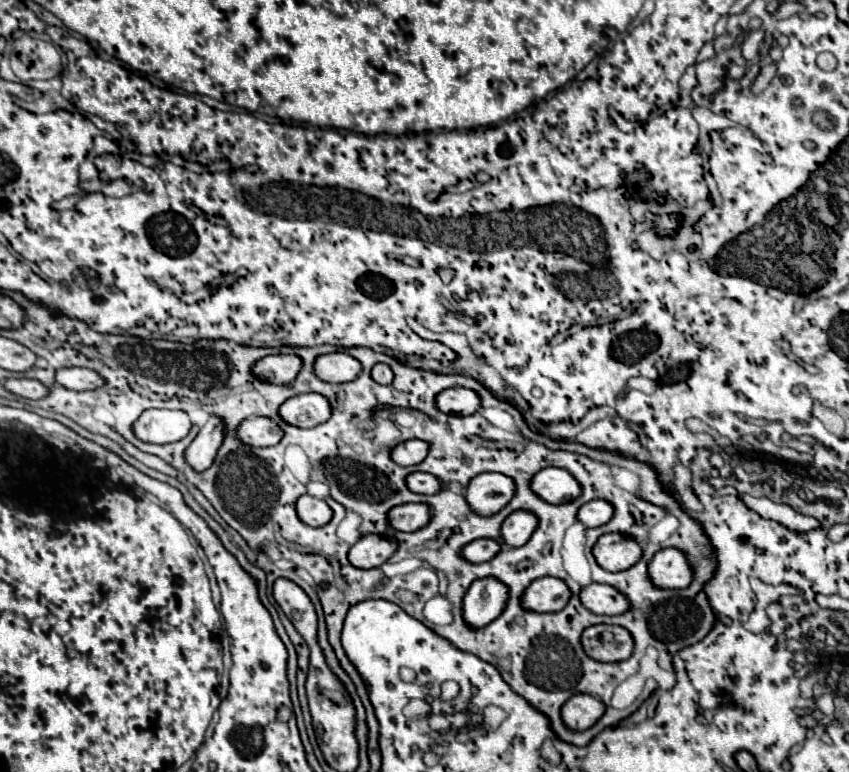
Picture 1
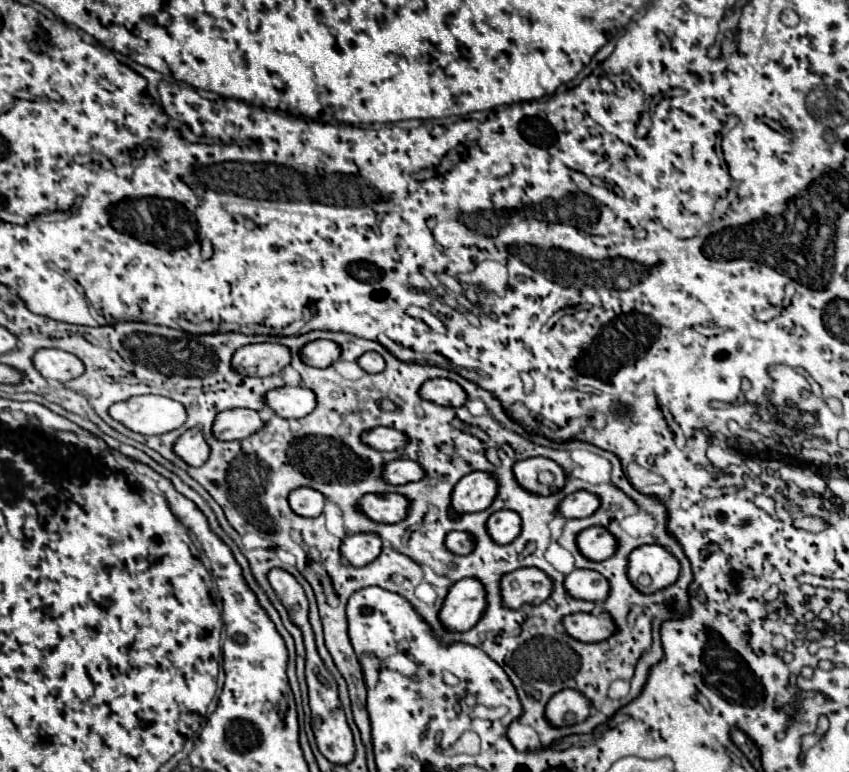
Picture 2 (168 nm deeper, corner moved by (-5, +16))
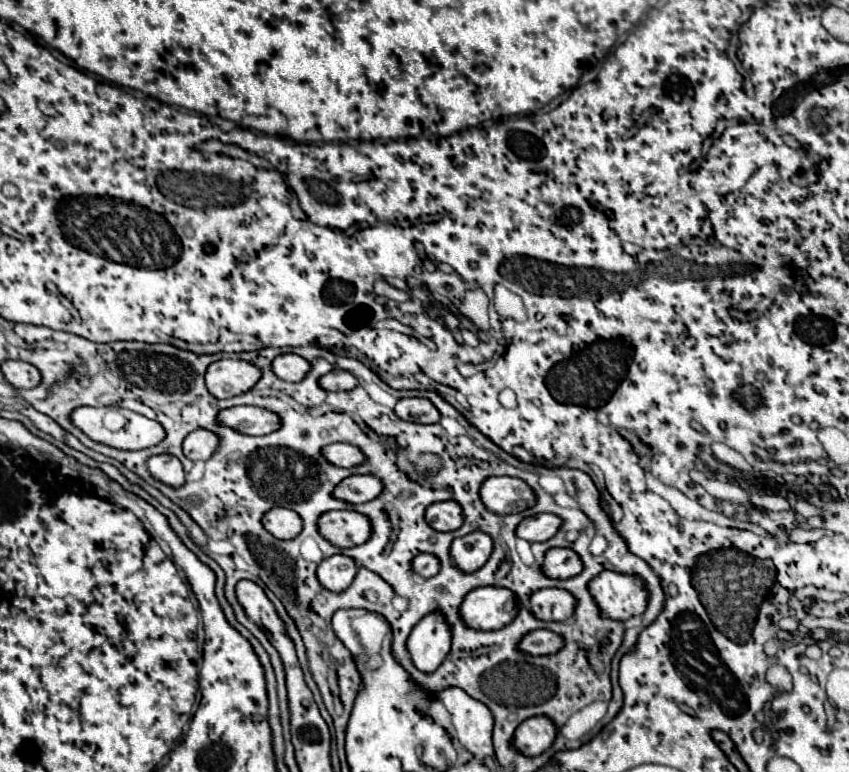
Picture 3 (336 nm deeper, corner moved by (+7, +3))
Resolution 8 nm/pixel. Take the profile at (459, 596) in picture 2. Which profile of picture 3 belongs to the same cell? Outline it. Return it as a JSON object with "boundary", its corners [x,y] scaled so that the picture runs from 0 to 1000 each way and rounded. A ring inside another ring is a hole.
{"boundary":[[[505,794],[489,810],[479,828],[486,859],[496,869],[512,869],[531,841],[531,812],[522,804],[522,794]]]}

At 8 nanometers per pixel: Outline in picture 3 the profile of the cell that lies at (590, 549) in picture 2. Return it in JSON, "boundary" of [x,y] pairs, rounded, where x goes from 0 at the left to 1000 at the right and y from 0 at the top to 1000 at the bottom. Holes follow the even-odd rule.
{"boundary":[[[654,709],[644,714],[640,740],[642,745],[654,747],[654,750],[670,750],[687,740],[687,729],[684,729],[684,722],[675,711]]]}

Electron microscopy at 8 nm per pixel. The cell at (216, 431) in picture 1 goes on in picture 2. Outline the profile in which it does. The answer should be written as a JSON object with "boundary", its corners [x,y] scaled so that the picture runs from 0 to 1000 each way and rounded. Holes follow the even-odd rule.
{"boundary":[[[225,554],[216,565],[211,565],[211,570],[204,575],[204,585],[223,604],[237,604],[246,591],[244,573],[234,554]]]}

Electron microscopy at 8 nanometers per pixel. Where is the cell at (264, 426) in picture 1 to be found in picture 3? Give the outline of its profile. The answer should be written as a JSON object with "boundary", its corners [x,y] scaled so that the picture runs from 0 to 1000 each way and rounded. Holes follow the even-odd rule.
{"boundary":[[[232,556],[216,571],[216,587],[225,597],[244,597],[258,582],[258,566],[251,558]]]}

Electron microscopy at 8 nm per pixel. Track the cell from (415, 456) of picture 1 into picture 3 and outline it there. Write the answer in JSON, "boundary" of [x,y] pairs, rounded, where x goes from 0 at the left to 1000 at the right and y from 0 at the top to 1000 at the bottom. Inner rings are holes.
{"boundary":[[[390,574],[380,582],[380,589],[397,605],[418,605],[432,595],[423,579],[411,574]]]}

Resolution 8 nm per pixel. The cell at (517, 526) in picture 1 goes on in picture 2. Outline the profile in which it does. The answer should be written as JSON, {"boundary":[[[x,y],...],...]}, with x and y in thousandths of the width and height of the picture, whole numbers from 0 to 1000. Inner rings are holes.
{"boundary":[[[588,661],[581,663],[571,679],[576,697],[588,705],[595,707],[600,702],[604,702],[611,689],[614,689],[614,671],[604,663],[604,661]]]}

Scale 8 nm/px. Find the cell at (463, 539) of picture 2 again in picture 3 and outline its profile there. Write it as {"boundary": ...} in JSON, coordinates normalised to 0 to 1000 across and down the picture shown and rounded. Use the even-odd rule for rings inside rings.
{"boundary":[[[494,716],[489,724],[486,724],[486,740],[496,747],[510,747],[515,745],[517,740],[517,724],[508,716]]]}

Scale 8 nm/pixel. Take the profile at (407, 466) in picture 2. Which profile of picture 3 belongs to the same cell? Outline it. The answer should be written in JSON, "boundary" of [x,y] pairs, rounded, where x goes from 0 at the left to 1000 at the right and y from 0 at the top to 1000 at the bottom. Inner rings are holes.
{"boundary":[[[413,615],[404,620],[392,636],[397,646],[404,646],[416,654],[439,649],[449,639],[451,639],[451,623],[446,623],[446,618],[442,615]]]}

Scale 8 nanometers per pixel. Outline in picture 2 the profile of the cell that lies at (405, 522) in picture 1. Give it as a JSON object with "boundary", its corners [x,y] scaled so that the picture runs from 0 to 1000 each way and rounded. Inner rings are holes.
{"boundary":[[[432,640],[420,650],[420,661],[439,676],[465,679],[479,668],[482,648],[470,640]]]}

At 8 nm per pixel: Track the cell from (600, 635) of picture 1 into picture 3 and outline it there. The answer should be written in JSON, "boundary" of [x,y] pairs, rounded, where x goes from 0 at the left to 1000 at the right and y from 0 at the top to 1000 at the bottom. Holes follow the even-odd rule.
{"boundary":[[[633,815],[625,817],[616,825],[616,830],[611,833],[614,843],[625,846],[625,848],[649,848],[656,846],[658,841],[663,841],[663,825],[658,825],[656,820],[649,820],[644,815]]]}

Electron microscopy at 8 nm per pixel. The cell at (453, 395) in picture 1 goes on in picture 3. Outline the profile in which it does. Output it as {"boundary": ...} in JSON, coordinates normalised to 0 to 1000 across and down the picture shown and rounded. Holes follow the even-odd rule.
{"boundary":[[[470,517],[465,525],[465,535],[477,543],[477,545],[489,545],[489,548],[517,548],[519,535],[505,517]]]}

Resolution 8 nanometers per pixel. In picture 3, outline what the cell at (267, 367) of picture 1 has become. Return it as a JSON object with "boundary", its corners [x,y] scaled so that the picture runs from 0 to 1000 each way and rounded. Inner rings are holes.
{"boundary":[[[260,465],[246,473],[244,504],[256,517],[267,517],[293,506],[307,488],[307,478],[286,465]]]}

